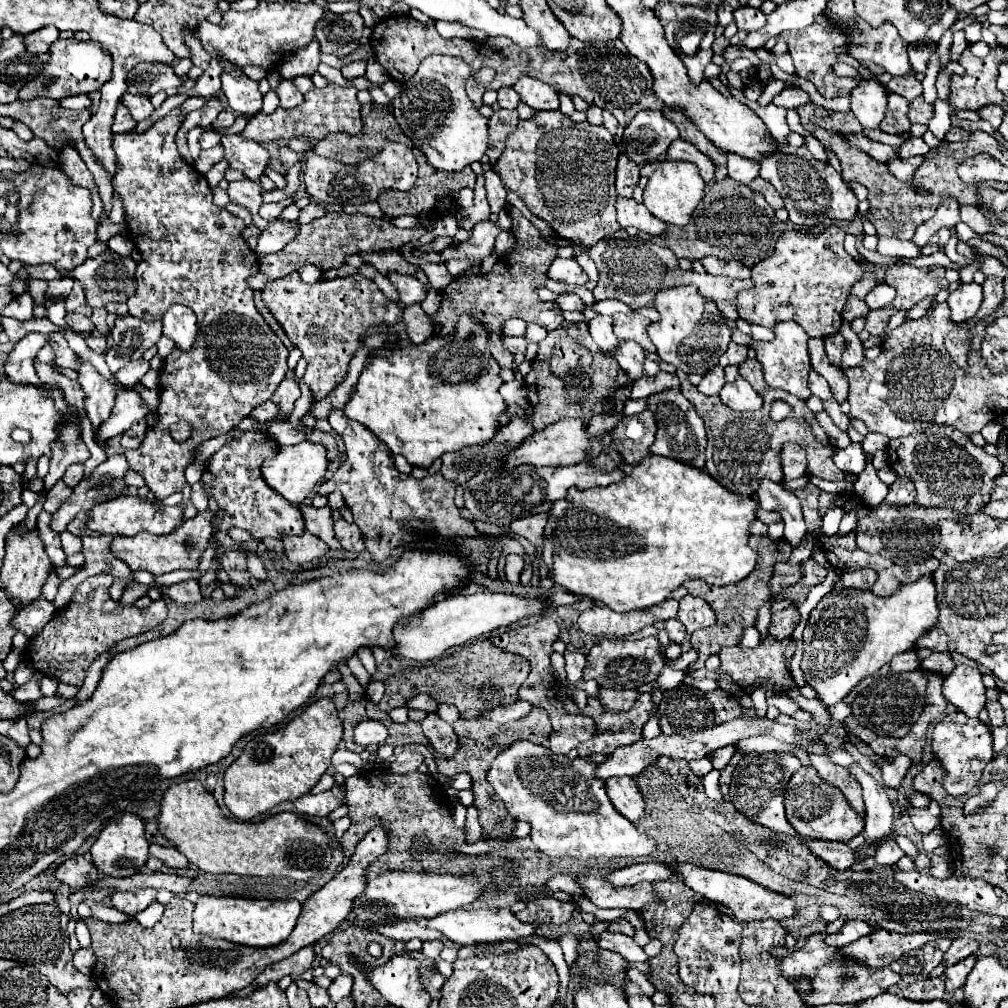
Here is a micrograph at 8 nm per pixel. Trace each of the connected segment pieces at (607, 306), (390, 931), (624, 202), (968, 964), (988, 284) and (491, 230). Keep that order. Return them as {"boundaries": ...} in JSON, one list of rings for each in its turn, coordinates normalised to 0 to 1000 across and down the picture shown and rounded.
{"boundaries":[[[[605,297],[593,299],[591,302],[586,304],[581,304],[580,306],[582,305],[591,308],[592,310],[598,313],[603,313],[603,313],[607,313],[613,310],[617,310],[620,312],[629,310],[627,306],[625,306],[623,303],[619,302],[618,300],[613,298],[605,298]]],[[[396,914],[392,918],[384,918],[384,920],[374,920],[372,924],[388,930],[388,932],[394,932],[394,934],[406,934],[410,930],[418,932],[418,934],[424,934],[424,932],[438,932],[438,936],[445,941],[455,941],[453,936],[441,932],[438,926],[432,926],[428,922],[424,922],[422,918],[418,918],[416,914]]],[[[612,195],[610,205],[612,205],[612,219],[618,227],[628,223],[640,231],[648,231],[648,233],[660,231],[660,221],[654,219],[652,215],[646,215],[646,211],[642,211],[642,205],[638,201],[634,203],[630,197]]],[[[961,947],[961,949],[957,949],[957,951],[953,951],[953,953],[949,953],[947,957],[943,957],[943,959],[938,961],[939,983],[945,983],[945,981],[957,977],[957,971],[959,971],[961,963],[965,961],[967,953],[969,953],[969,949],[967,949],[967,947]]],[[[979,275],[975,281],[975,303],[971,311],[963,318],[971,318],[977,313],[983,313],[995,299],[995,277],[993,275]]],[[[487,217],[475,219],[469,225],[467,235],[461,241],[457,241],[453,247],[439,247],[438,257],[439,259],[445,259],[445,257],[467,257],[467,259],[481,257],[489,249],[489,239],[495,231],[499,231],[499,227],[495,225],[493,219],[487,219]]]]}

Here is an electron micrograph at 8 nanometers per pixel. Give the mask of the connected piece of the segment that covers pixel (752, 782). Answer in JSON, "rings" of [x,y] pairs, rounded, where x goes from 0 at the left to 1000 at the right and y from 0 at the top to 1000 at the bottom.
{"rings":[[[755,747],[755,749],[737,749],[737,753],[731,757],[725,773],[725,793],[727,799],[739,807],[743,814],[751,814],[753,818],[771,824],[771,826],[789,826],[785,822],[783,814],[779,813],[777,803],[777,783],[785,769],[795,761],[793,751],[787,747]]]}

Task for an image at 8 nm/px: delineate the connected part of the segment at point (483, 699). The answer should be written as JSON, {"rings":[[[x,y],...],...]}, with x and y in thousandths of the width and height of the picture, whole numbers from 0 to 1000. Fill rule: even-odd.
{"rings":[[[475,634],[457,642],[455,646],[418,660],[404,662],[382,674],[382,689],[376,695],[378,705],[402,701],[406,693],[416,688],[430,691],[434,697],[451,699],[459,713],[475,713],[479,707],[513,695],[513,686],[525,670],[525,656],[515,650],[501,648],[485,634]]]}

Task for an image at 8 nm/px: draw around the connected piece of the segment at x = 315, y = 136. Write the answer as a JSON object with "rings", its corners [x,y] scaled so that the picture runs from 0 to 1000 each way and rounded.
{"rings":[[[326,82],[322,88],[309,88],[303,94],[303,100],[293,108],[275,108],[271,114],[255,112],[247,118],[245,126],[237,132],[241,138],[249,138],[255,142],[267,142],[267,140],[279,140],[289,136],[307,136],[311,140],[320,138],[328,130],[344,130],[354,132],[358,128],[356,108],[354,102],[354,88],[350,86],[336,86],[332,82]]]}

